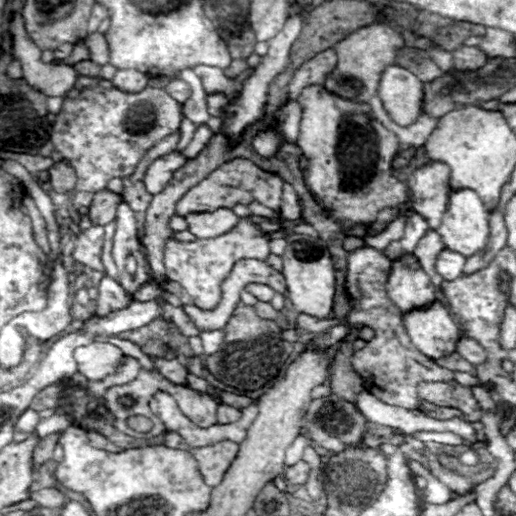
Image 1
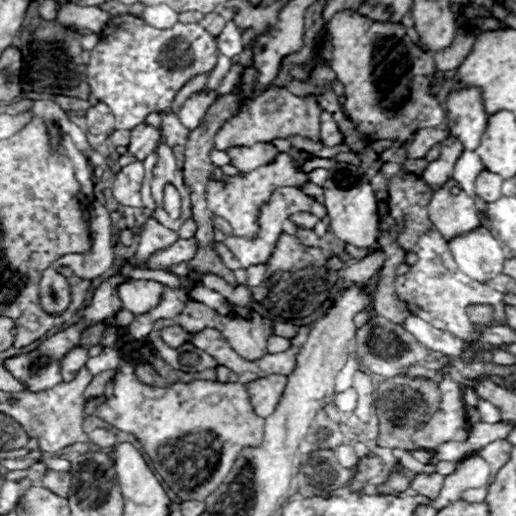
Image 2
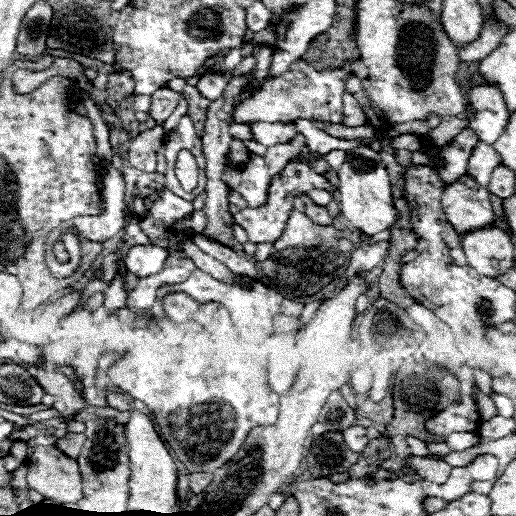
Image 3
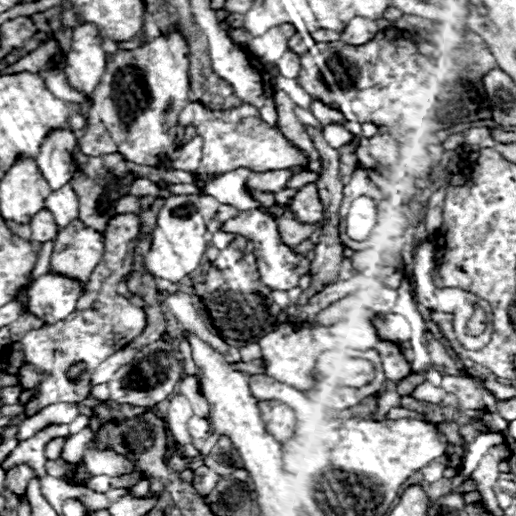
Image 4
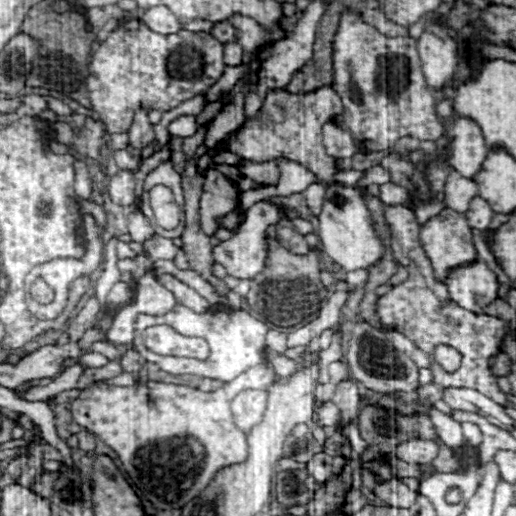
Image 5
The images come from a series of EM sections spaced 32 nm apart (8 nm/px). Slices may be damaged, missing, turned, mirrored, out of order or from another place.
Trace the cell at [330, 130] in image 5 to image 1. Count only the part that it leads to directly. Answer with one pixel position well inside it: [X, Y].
[201, 266]

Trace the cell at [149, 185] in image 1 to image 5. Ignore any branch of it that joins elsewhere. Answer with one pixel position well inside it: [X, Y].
[186, 126]

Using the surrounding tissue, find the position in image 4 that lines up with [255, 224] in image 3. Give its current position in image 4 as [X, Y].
[289, 270]

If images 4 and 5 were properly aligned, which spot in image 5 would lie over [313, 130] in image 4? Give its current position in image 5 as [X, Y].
[209, 118]

